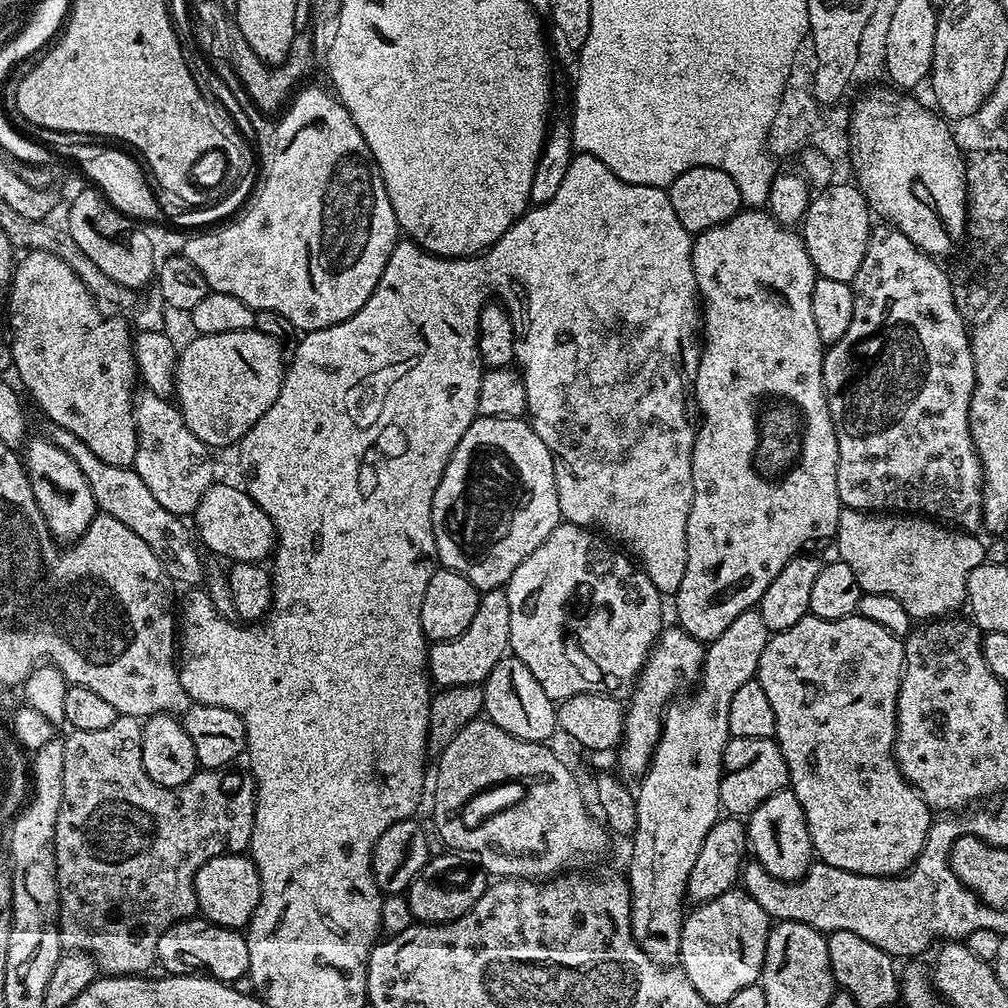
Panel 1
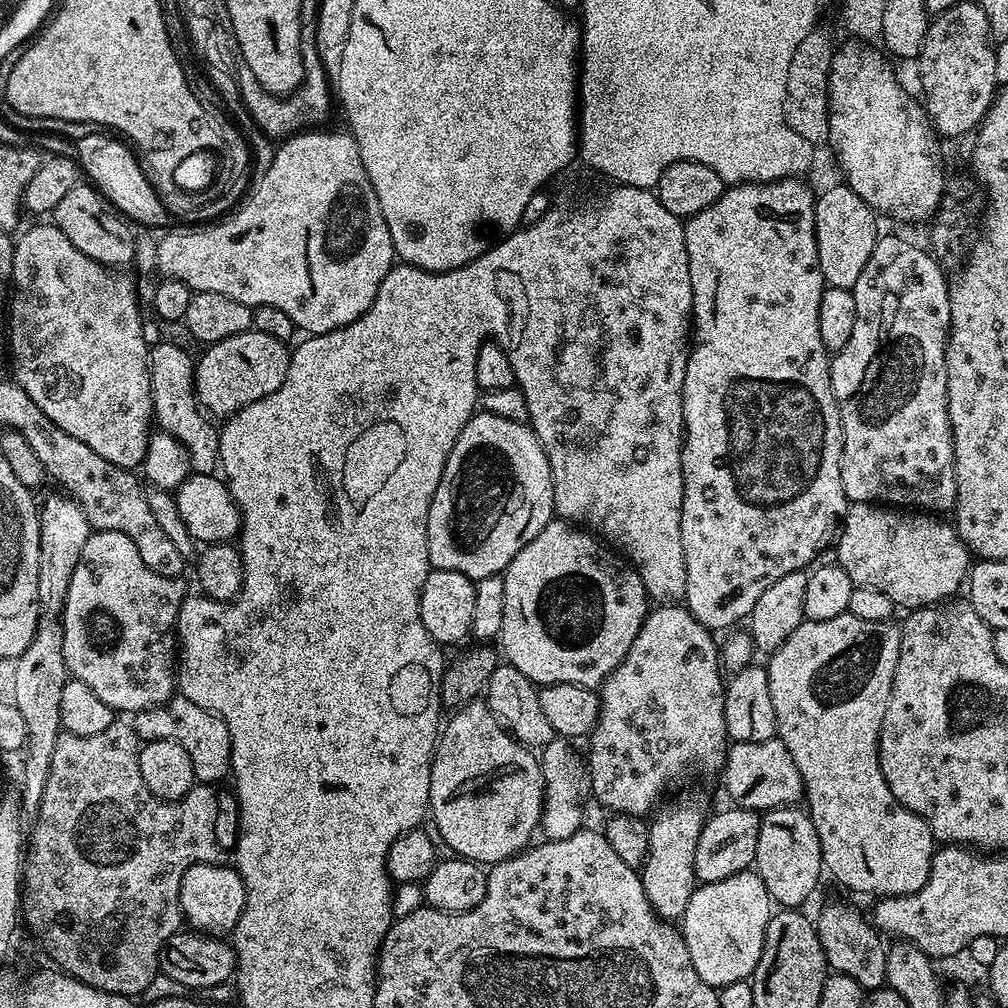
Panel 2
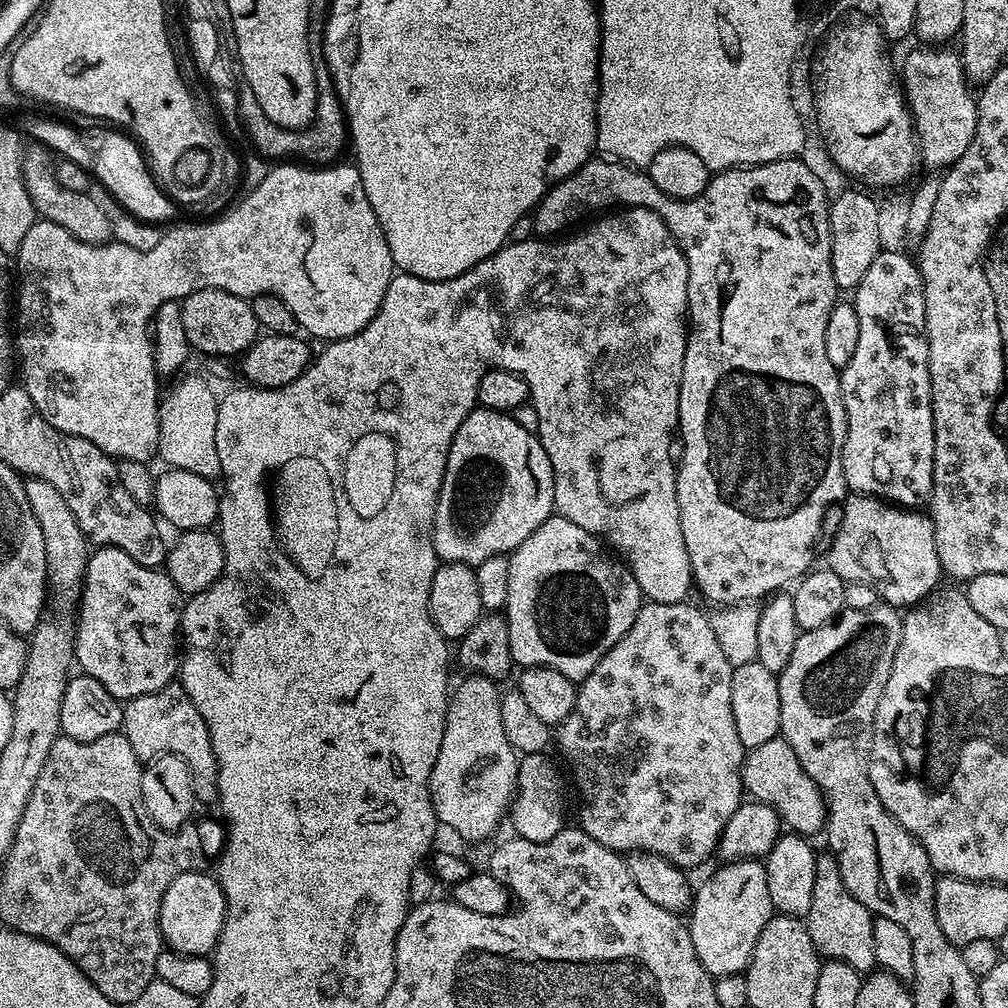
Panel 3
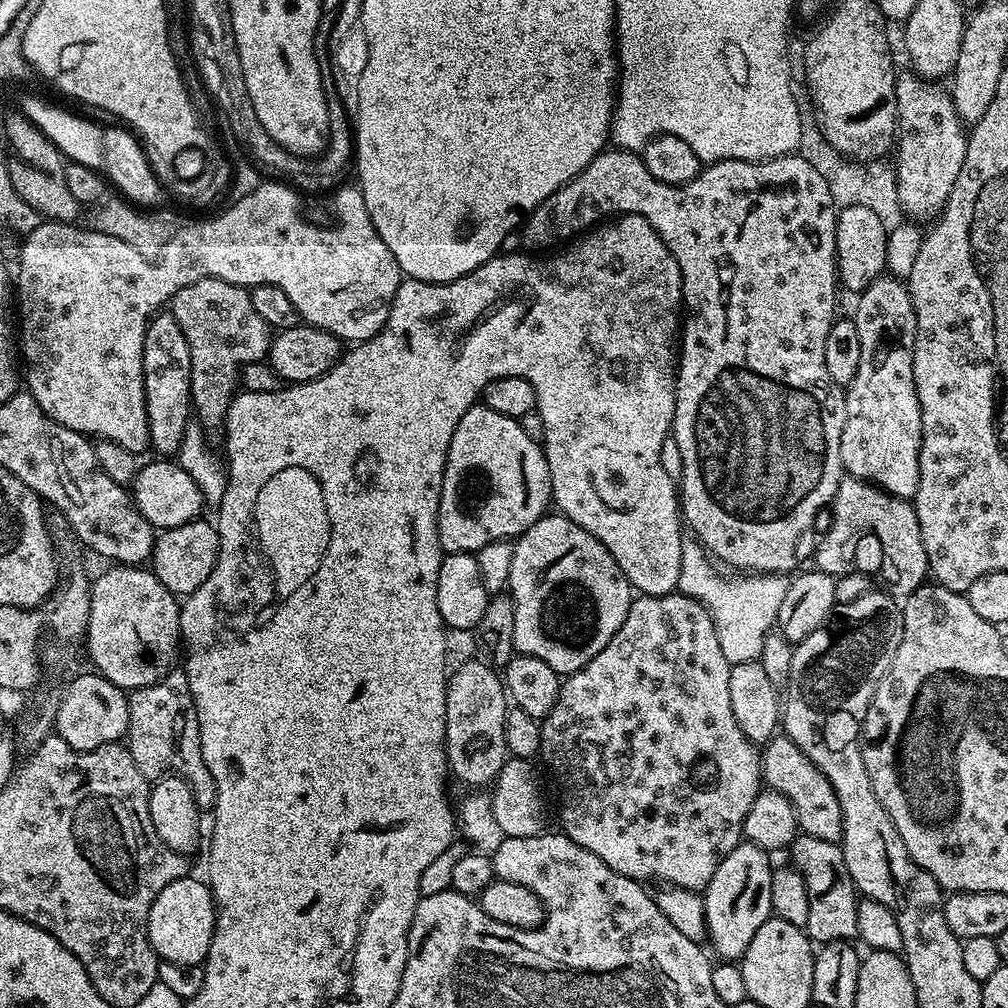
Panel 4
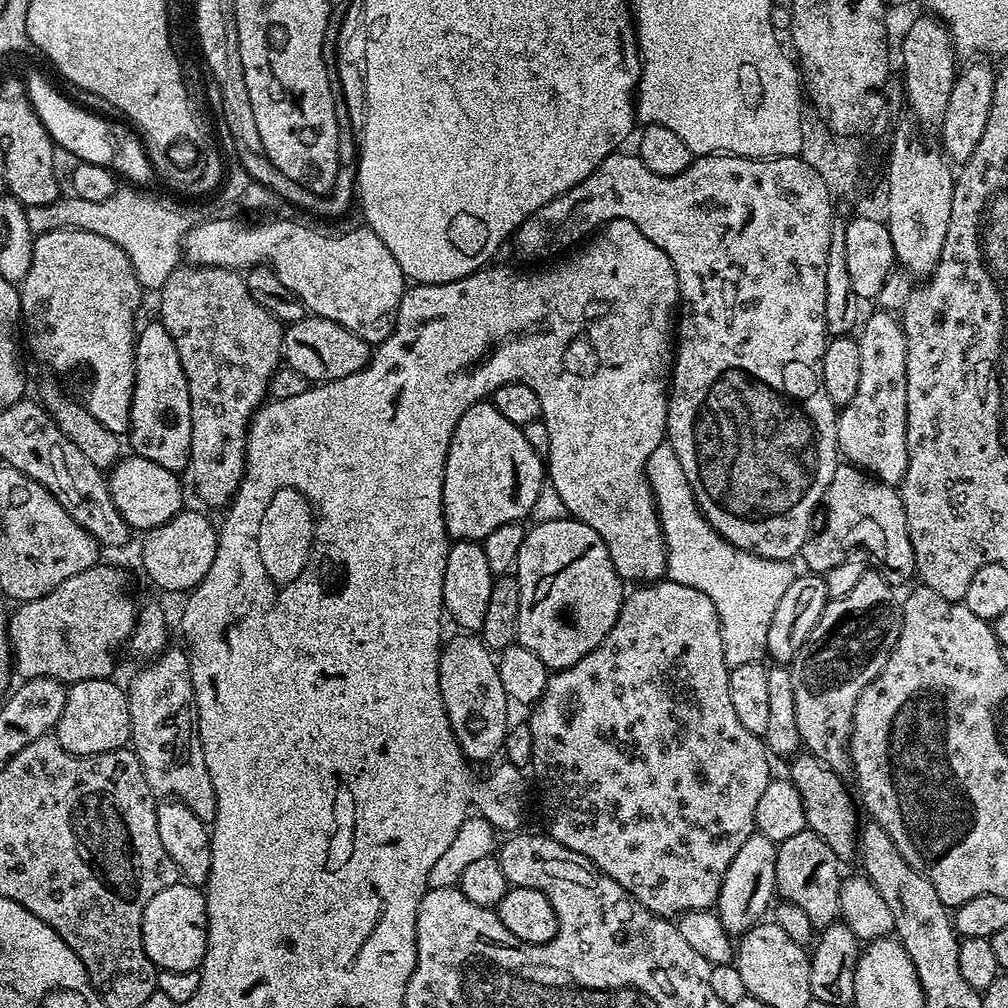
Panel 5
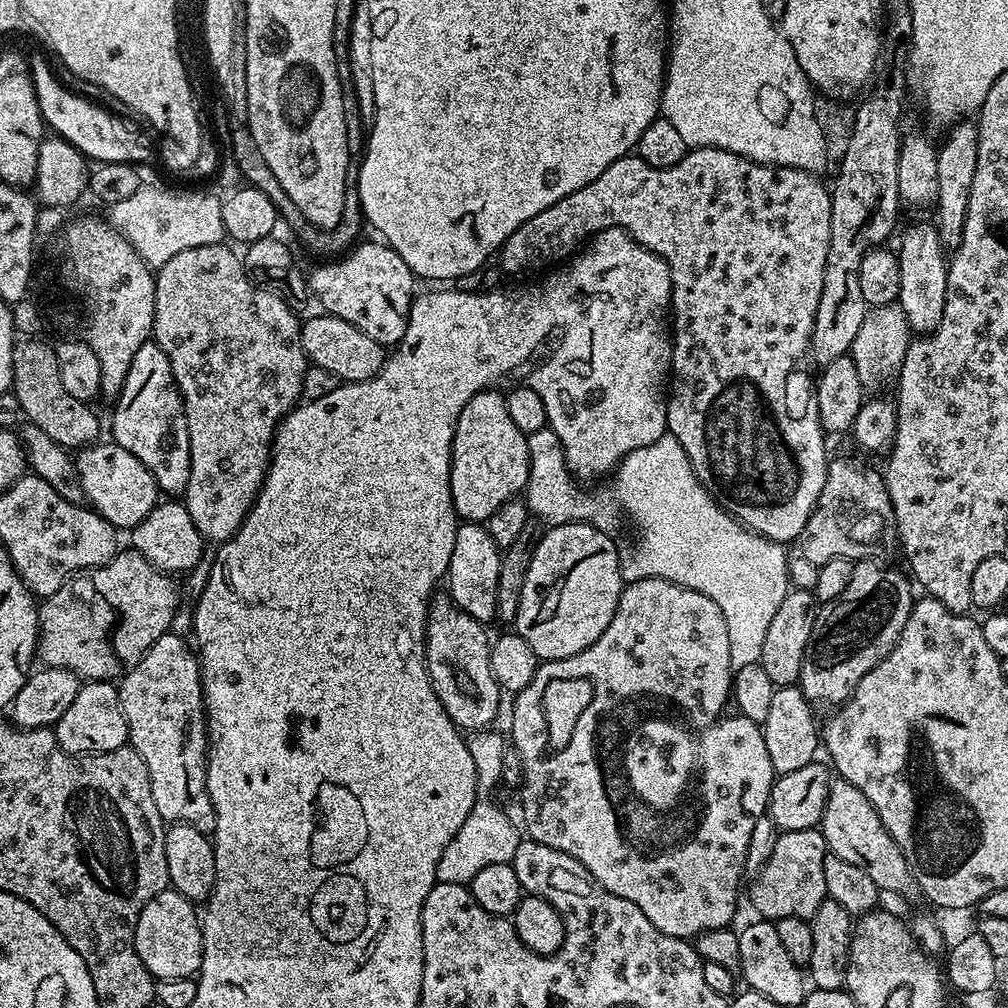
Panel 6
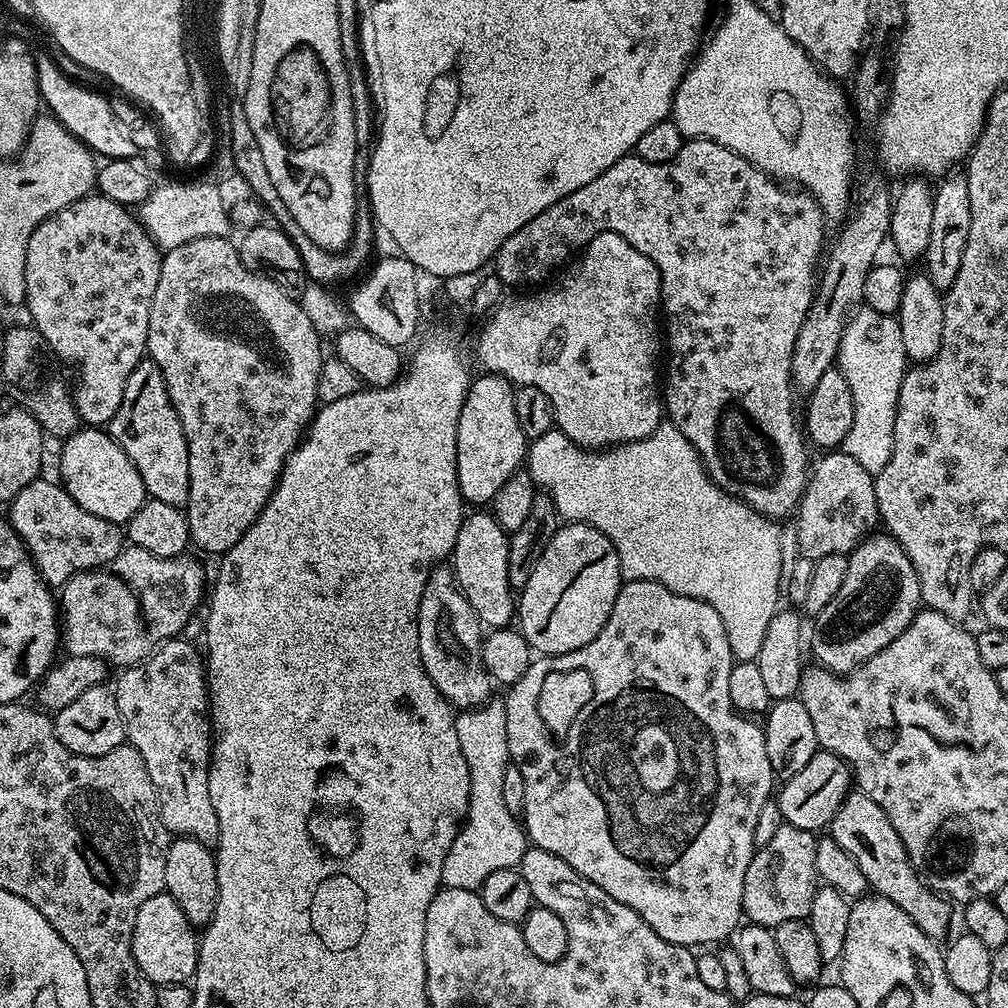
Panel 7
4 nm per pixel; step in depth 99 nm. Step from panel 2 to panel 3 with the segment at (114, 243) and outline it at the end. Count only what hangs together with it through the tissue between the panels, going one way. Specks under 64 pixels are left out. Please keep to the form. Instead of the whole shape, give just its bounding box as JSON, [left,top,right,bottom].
[20,148,113,243]

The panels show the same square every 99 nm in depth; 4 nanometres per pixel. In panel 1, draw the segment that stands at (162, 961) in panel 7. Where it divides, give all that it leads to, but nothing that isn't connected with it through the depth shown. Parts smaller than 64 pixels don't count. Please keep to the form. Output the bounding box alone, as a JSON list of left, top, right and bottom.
[194,854,260,930]

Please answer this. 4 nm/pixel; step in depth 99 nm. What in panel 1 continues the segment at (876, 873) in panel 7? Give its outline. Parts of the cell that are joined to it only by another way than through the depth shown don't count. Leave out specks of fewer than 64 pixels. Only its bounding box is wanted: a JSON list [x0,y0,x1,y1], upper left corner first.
[720,736,788,817]

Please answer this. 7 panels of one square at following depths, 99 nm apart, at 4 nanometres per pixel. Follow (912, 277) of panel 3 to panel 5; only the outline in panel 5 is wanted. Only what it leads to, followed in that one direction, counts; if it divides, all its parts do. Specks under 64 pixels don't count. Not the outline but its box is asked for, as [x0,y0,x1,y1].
[836,312,908,485]

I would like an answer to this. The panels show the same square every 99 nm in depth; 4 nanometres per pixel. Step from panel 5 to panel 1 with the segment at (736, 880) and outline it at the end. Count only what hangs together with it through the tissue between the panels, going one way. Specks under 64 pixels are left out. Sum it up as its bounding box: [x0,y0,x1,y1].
[679,890,769,1006]

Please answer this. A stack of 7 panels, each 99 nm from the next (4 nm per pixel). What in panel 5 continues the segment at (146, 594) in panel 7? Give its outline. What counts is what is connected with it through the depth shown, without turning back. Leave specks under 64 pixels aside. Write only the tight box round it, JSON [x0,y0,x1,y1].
[8,562,138,686]

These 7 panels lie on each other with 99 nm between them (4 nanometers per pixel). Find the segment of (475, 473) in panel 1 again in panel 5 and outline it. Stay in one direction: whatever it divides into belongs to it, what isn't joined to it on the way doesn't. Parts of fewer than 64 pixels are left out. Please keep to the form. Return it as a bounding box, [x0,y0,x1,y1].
[444,402,546,542]

